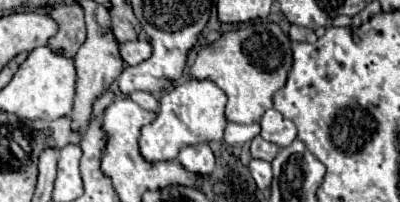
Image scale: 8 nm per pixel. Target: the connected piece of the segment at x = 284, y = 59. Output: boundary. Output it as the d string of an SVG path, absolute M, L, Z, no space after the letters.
M254 21L236 31L224 33L218 41L204 47L194 65L190 77L196 81L214 81L226 95L226 119L234 123L258 123L262 113L274 105L272 95L286 85L286 77L292 67L290 39L284 31L270 21Z

